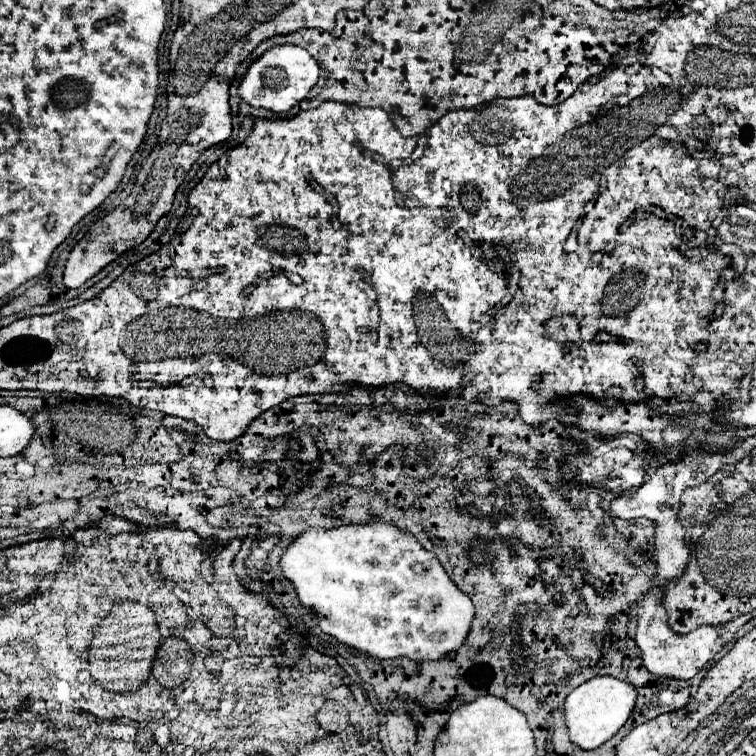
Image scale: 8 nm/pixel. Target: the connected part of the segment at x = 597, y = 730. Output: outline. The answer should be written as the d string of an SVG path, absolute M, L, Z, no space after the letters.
M594 676L592 680L574 688L566 698L566 724L570 732L570 740L582 750L594 750L608 742L630 718L638 692L624 680L614 676Z

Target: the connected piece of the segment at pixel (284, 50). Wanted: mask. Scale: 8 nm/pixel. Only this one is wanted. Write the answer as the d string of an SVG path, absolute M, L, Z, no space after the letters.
M280 44L270 50L266 50L260 58L256 58L246 74L240 80L238 94L242 102L256 106L256 108L266 108L276 114L286 114L296 102L304 100L312 86L318 80L318 64L310 56L308 50L302 50L302 46L294 44Z

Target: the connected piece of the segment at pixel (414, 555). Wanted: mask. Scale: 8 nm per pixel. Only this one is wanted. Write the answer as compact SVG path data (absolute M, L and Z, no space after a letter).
M378 518L332 530L306 528L282 550L280 568L296 588L300 604L312 614L324 634L374 658L406 656L416 662L442 658L462 646L474 618L472 600L450 580L438 556L422 548L414 534L406 534L388 522L378 522Z

